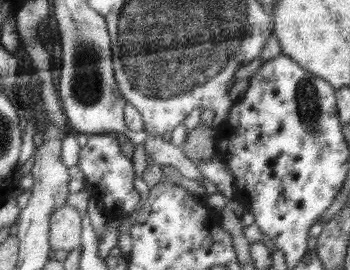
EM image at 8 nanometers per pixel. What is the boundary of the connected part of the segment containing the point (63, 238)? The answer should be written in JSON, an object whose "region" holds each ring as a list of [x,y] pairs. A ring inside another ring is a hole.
{"region":[[[64,204],[52,213],[50,226],[50,244],[52,251],[63,249],[67,252],[80,245],[80,213],[74,207]]]}

